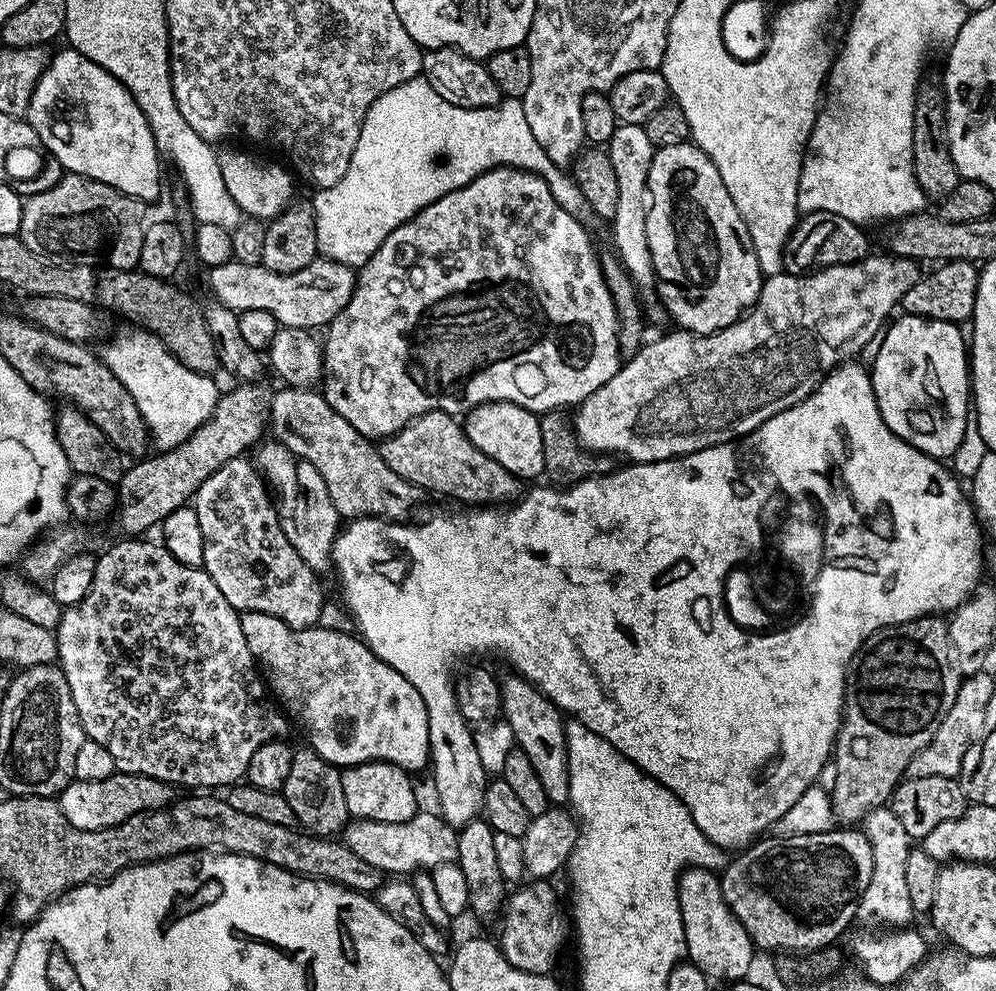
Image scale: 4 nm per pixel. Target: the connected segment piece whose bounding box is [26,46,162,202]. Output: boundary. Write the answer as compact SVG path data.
M69 46L62 47L56 57L47 61L40 81L36 83L34 94L28 103L26 119L36 131L39 143L49 148L64 169L86 178L94 178L98 182L106 182L106 186L114 186L122 194L131 196L133 201L156 200L160 196L160 159L162 153L152 138L152 129L147 123L140 122L137 128L120 128L132 112L137 111L135 100L131 95L112 96L105 102L104 108L88 108L88 92L92 92L100 84L101 68Z

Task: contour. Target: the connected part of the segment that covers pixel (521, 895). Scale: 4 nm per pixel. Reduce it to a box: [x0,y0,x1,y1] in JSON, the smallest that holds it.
[500,879,570,974]

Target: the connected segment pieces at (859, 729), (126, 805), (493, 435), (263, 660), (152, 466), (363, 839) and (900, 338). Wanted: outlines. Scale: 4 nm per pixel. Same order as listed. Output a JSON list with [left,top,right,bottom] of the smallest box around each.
[[829,615,962,825],[58,770,158,831],[462,401,546,481],[240,610,429,774],[114,382,270,536],[340,811,460,876],[870,314,970,458]]

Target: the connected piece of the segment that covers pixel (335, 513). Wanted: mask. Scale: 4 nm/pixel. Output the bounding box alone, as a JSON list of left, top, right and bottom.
[254,441,342,574]

